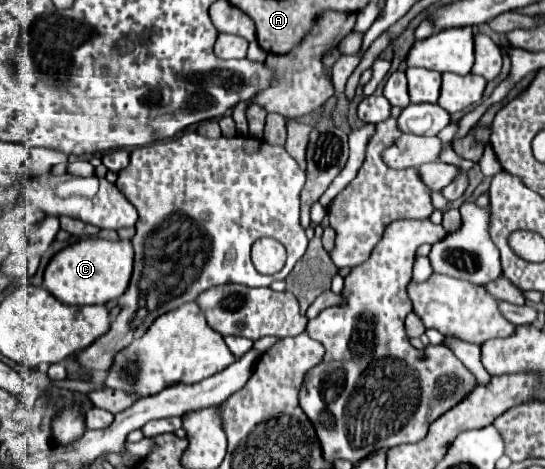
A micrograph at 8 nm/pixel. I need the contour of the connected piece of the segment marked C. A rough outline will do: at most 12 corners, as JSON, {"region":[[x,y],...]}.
{"region":[[82,238],[54,254],[44,288],[64,304],[126,290],[130,240]]}

